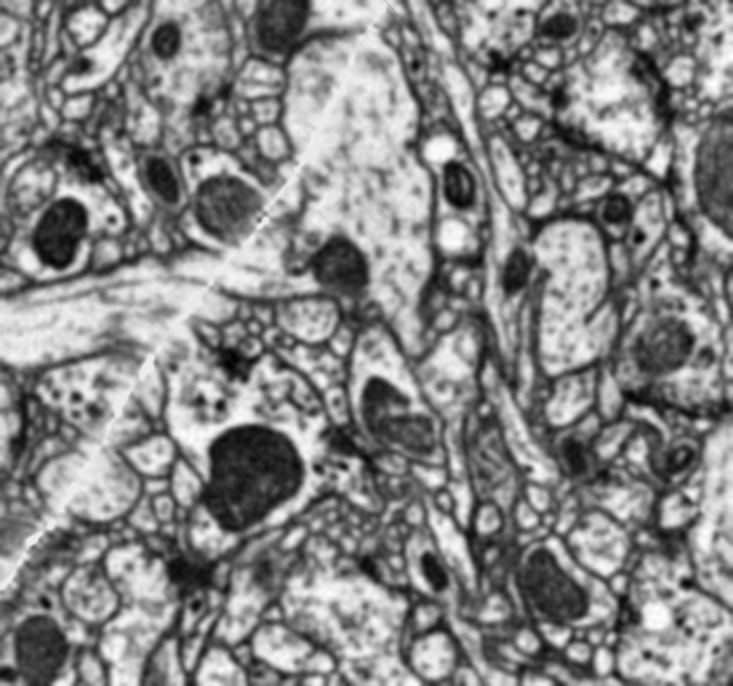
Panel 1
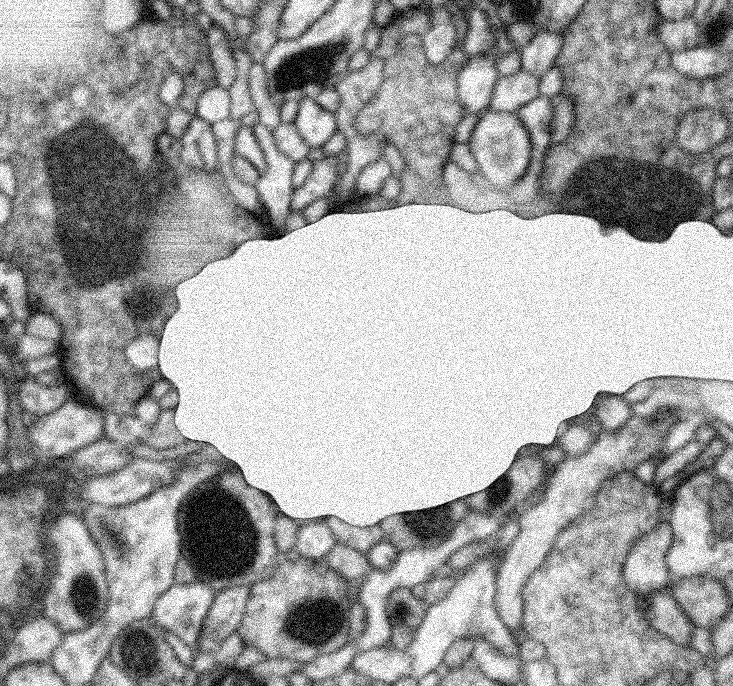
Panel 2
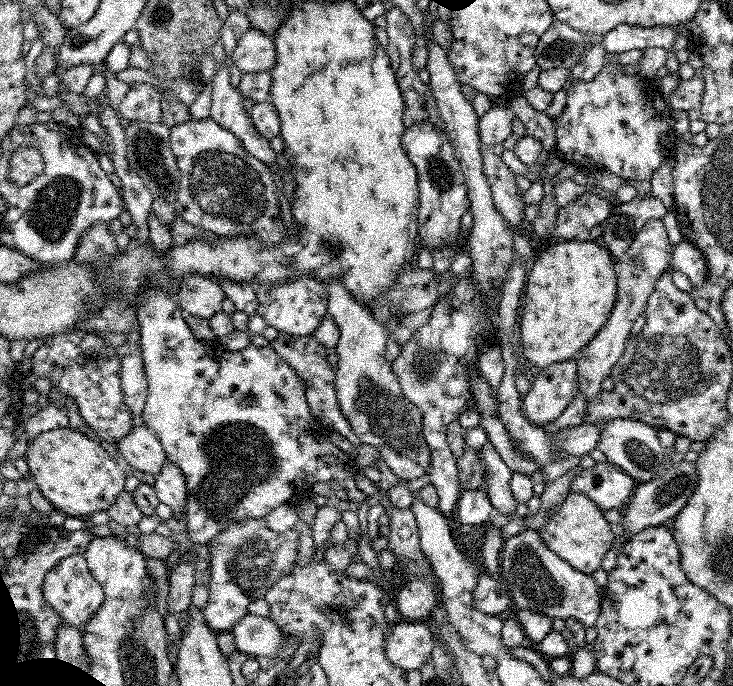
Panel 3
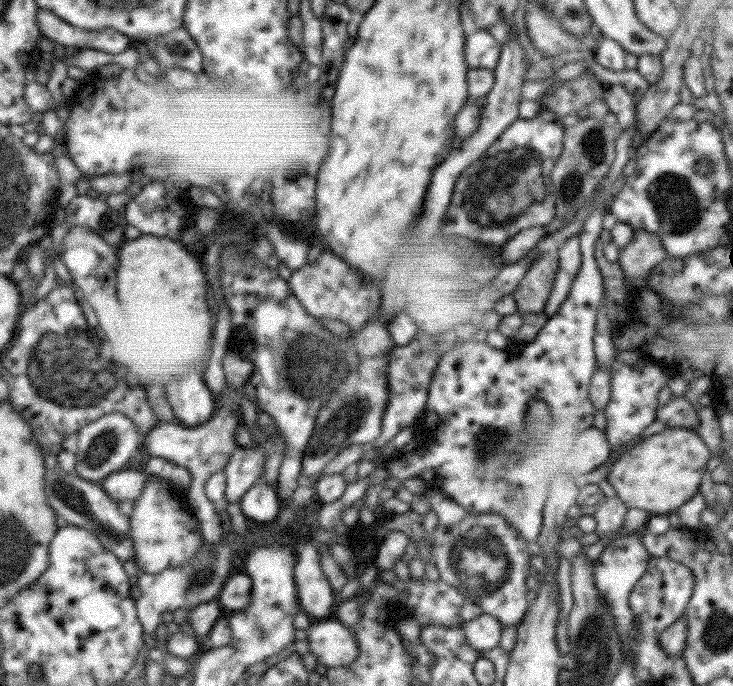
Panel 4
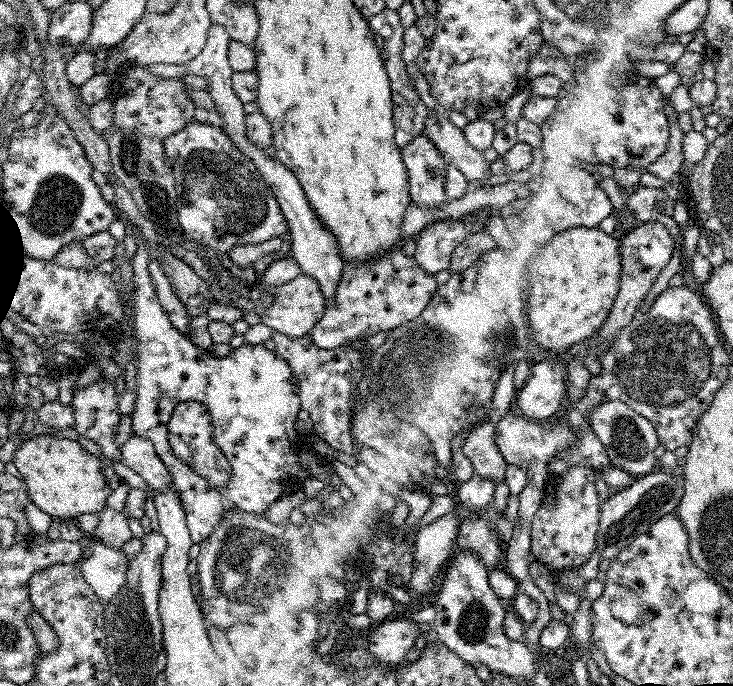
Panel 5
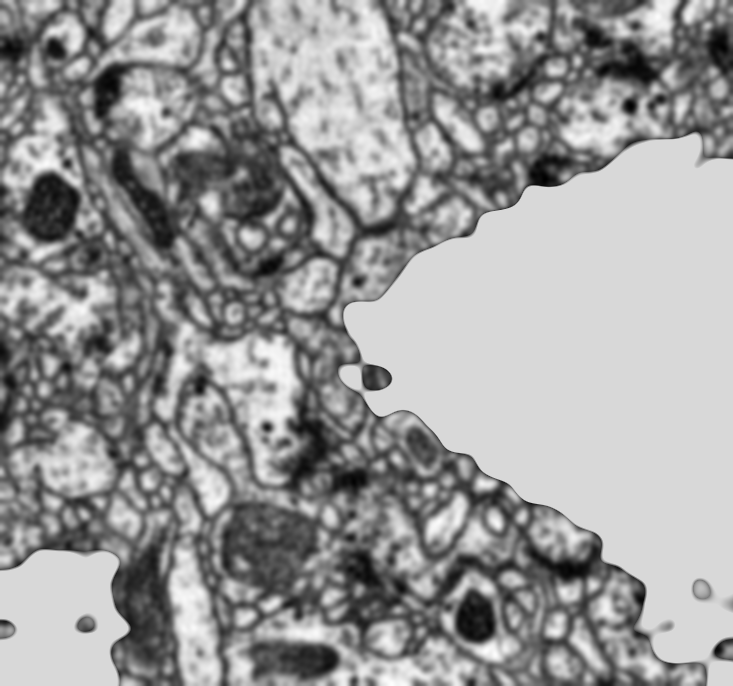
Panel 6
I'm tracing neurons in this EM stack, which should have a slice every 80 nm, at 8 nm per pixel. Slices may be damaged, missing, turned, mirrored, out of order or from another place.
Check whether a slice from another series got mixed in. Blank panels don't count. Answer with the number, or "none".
2

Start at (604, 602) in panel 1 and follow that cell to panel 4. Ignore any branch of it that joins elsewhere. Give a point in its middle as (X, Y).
(197, 582)

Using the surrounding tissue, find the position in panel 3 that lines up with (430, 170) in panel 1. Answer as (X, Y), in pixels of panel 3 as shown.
(415, 163)

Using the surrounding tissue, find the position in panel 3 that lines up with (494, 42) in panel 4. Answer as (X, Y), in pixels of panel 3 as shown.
(238, 42)

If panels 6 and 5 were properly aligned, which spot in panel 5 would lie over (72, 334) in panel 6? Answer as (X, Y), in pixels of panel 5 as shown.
(77, 328)

